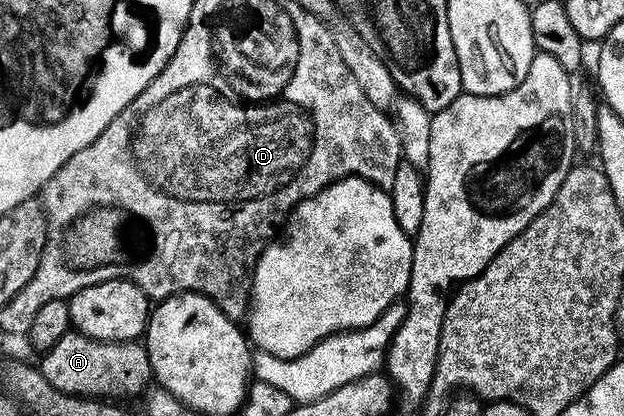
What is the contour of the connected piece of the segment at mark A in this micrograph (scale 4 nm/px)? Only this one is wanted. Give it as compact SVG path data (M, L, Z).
M76 328L70 330L67 336L59 340L50 350L44 351L39 369L47 384L64 394L73 394L77 398L96 398L98 400L127 400L144 395L154 381L153 369L149 353L144 341L135 342L108 342L107 340L95 340L88 338L86 334L80 334Z

